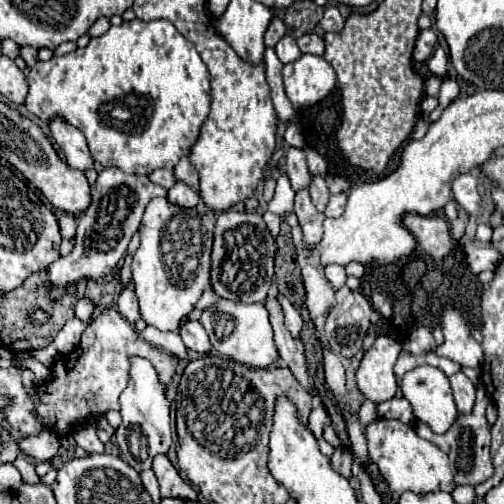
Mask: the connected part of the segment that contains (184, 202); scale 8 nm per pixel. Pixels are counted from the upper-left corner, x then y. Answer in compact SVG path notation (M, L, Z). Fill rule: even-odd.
M174 183L170 189L168 189L168 201L178 205L178 207L184 207L184 209L192 209L198 205L200 201L200 195L196 191L192 191L186 183Z

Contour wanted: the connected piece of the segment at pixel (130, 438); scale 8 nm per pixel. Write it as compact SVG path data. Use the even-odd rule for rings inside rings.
M130 357L130 381L128 387L122 391L120 401L120 417L122 423L116 429L116 441L120 447L122 459L134 467L136 471L144 471L152 467L152 459L158 453L166 453L172 435L170 435L170 415L168 415L168 399L166 399L166 385L162 385L154 365L146 361L144 357ZM132 427L138 427L140 431L132 431ZM132 443L136 443L132 447ZM134 451L138 453L134 453Z

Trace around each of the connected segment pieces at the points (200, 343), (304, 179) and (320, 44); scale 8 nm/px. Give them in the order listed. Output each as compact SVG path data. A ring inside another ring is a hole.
M186 321L180 329L180 335L184 339L184 345L194 353L206 355L212 349L212 345L208 341L208 335L206 335L204 327L200 325L200 321Z
M298 147L288 149L288 153L286 153L286 173L290 177L290 183L292 183L294 191L310 185L312 175L310 175L308 165L306 165L304 149L298 149Z
M306 33L300 39L296 39L296 43L302 53L312 53L312 55L324 53L324 39L318 33Z

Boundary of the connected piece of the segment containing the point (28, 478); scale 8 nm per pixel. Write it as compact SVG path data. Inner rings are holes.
M16 457L12 465L14 465L14 467L16 467L20 473L22 473L24 483L38 483L38 481L40 481L40 477L36 475L34 465L30 463L30 459L26 459L26 457Z

